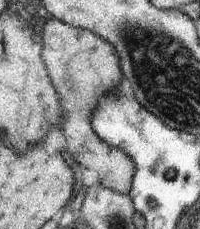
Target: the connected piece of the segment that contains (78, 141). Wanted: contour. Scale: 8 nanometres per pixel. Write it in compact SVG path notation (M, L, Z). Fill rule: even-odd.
M53 18L43 23L39 33L41 60L61 104L60 129L67 144L66 156L79 167L93 170L101 186L117 194L127 195L134 172L133 161L127 153L101 140L91 128L91 112L97 104L97 98L115 96L115 88L123 78L113 46L93 32L69 26Z

